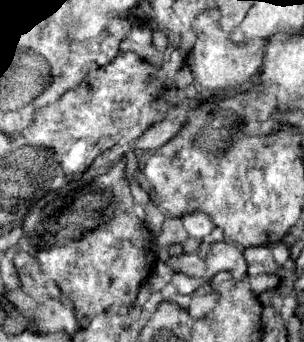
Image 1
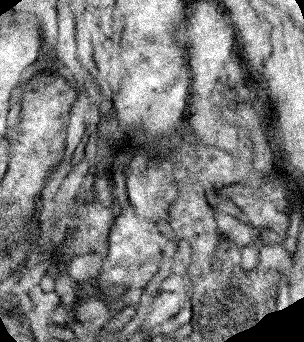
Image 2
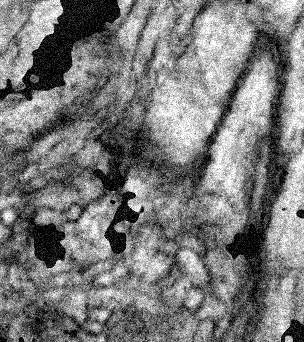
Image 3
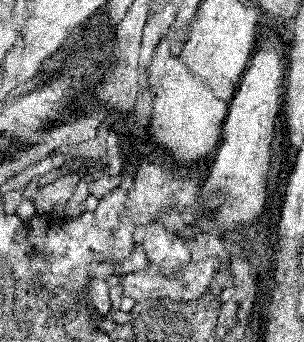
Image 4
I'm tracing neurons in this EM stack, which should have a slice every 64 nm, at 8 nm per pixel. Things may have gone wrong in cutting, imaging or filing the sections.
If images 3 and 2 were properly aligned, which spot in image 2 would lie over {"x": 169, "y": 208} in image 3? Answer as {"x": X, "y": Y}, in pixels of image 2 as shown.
{"x": 183, "y": 193}

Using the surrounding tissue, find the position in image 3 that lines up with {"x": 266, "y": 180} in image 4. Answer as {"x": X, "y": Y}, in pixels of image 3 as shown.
{"x": 250, "y": 200}

